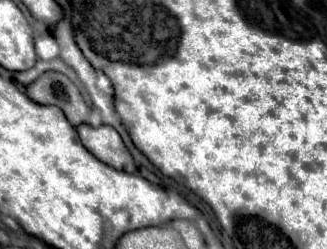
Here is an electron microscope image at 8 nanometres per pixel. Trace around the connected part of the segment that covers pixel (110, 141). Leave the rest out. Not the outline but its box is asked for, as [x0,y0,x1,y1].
[76,123,132,169]

